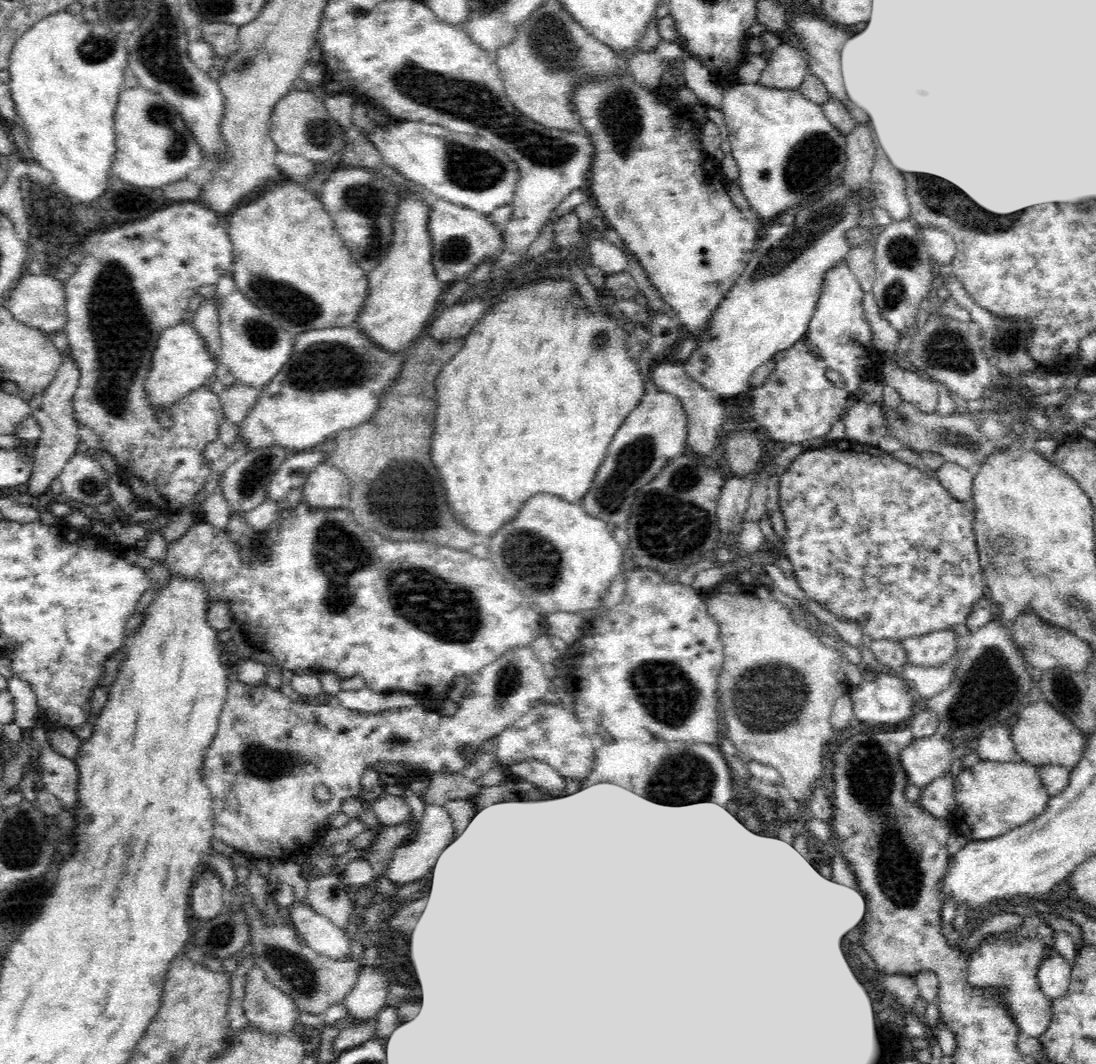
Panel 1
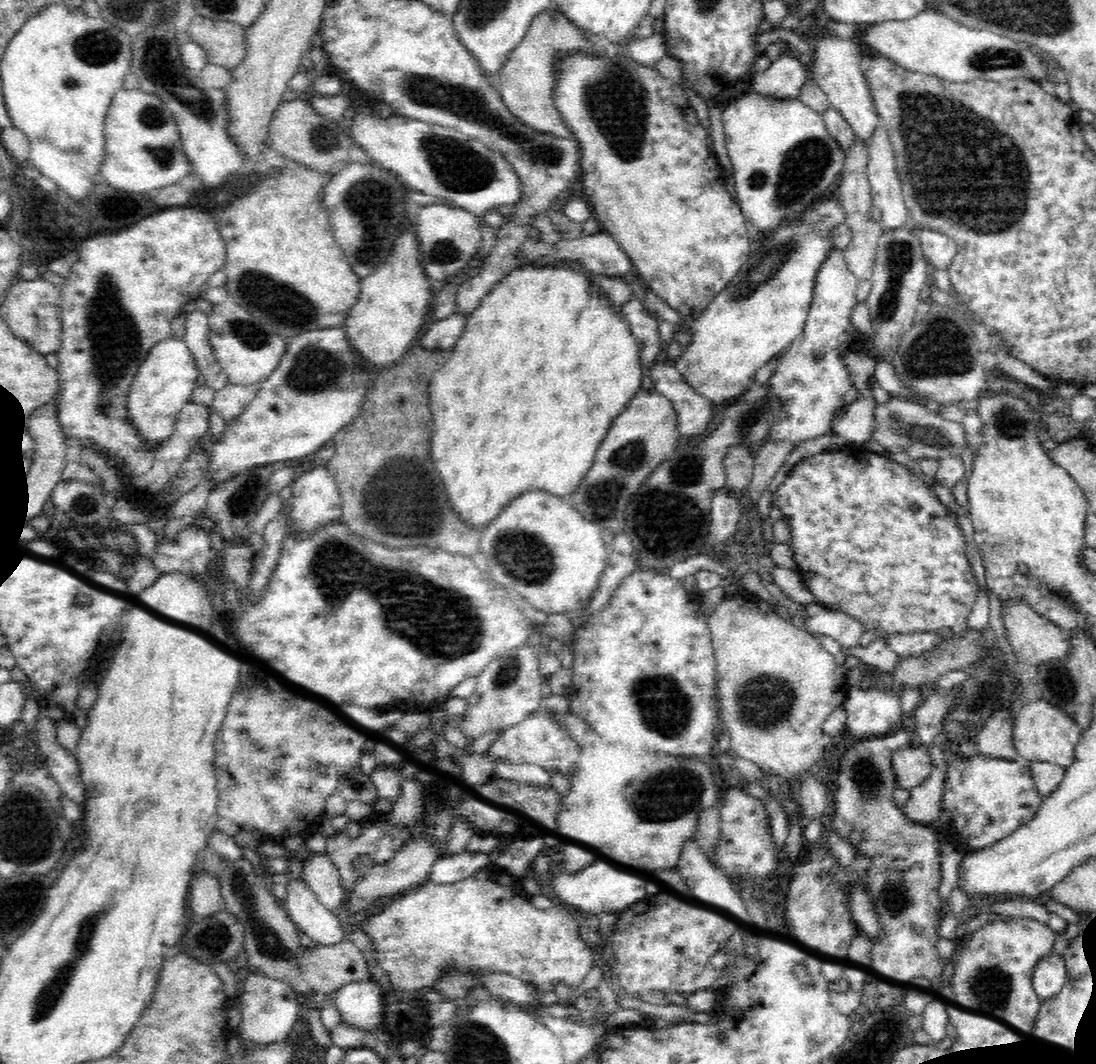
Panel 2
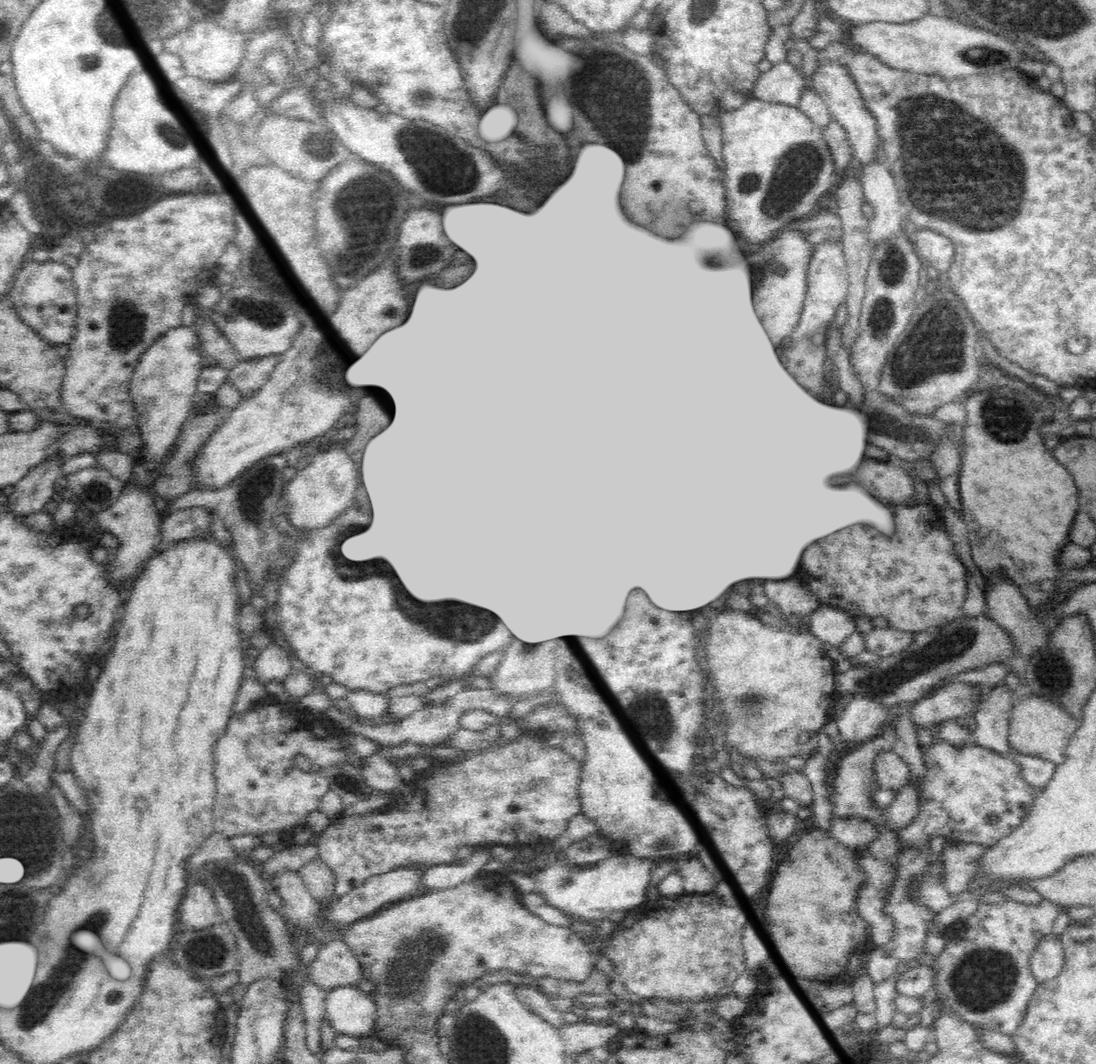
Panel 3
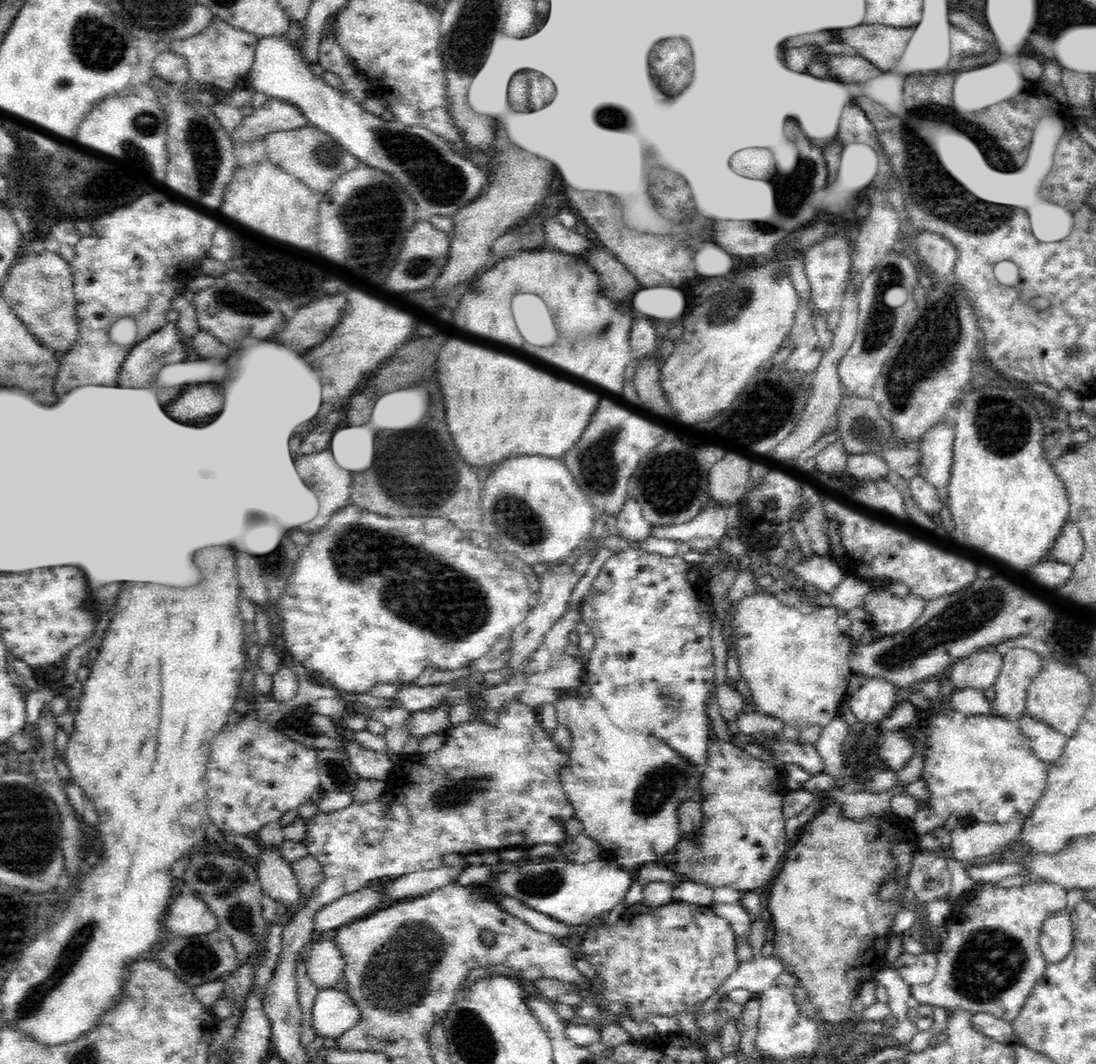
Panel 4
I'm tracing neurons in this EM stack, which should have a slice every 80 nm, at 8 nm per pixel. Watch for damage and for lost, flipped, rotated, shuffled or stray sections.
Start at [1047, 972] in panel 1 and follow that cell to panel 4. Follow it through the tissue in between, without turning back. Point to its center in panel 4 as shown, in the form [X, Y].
[1057, 938]

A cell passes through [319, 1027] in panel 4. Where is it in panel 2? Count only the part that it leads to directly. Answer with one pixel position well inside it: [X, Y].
[361, 1004]

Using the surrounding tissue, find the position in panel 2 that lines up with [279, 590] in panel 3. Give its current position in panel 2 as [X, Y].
[264, 610]

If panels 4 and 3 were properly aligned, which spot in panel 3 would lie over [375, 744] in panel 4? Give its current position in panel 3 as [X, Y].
[379, 745]

